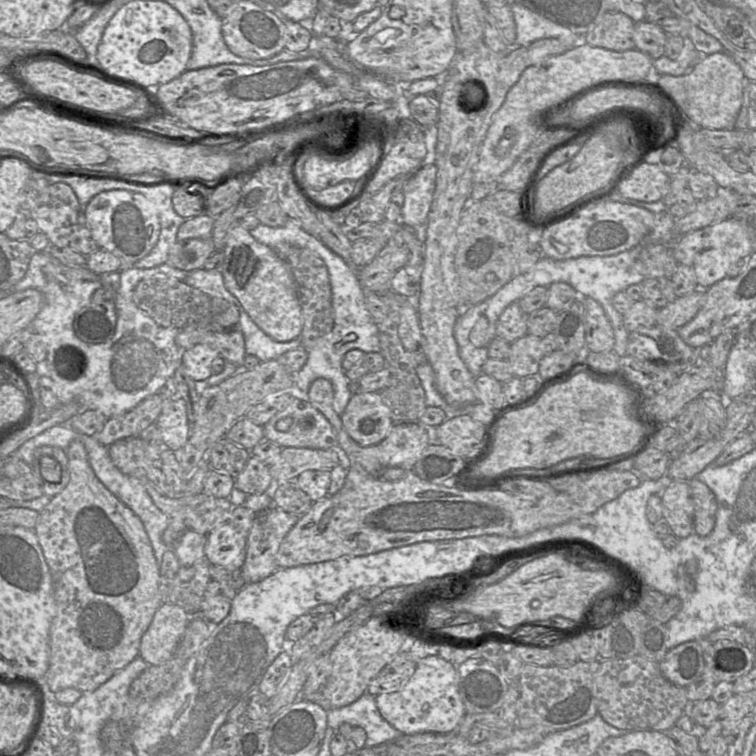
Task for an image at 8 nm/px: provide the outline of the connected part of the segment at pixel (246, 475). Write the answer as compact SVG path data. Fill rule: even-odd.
M253 455L235 477L235 487L247 495L271 492L275 483L270 467Z

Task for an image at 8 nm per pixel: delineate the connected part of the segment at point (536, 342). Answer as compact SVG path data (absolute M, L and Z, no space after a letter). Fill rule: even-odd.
M527 333L510 344L507 361L515 377L523 379L538 373L540 361L544 357L540 340L541 338Z

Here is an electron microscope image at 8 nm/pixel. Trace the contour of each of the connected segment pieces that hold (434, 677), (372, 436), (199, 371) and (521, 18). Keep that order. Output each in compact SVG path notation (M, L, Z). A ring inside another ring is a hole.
M435 655L419 660L413 675L398 691L379 694L375 701L381 716L404 735L455 732L466 714L458 689L456 666Z
M380 392L353 394L340 418L347 434L361 447L379 444L394 425Z
M197 344L183 350L181 364L195 382L204 382L213 374L212 363L217 357L219 357L219 353L212 347L206 344Z
M514 3L510 5L516 26L515 46L527 46L537 40L556 38L568 48L577 46L583 36L573 33L546 17L535 13L525 6Z

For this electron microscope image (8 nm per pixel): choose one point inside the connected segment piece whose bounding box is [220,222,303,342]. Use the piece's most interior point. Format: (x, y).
(262, 281)

